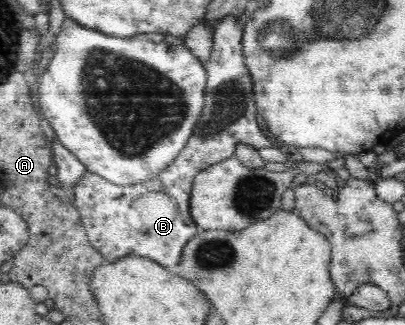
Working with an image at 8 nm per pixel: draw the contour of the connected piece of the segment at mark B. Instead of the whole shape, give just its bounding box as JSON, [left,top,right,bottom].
[74,18,274,267]

